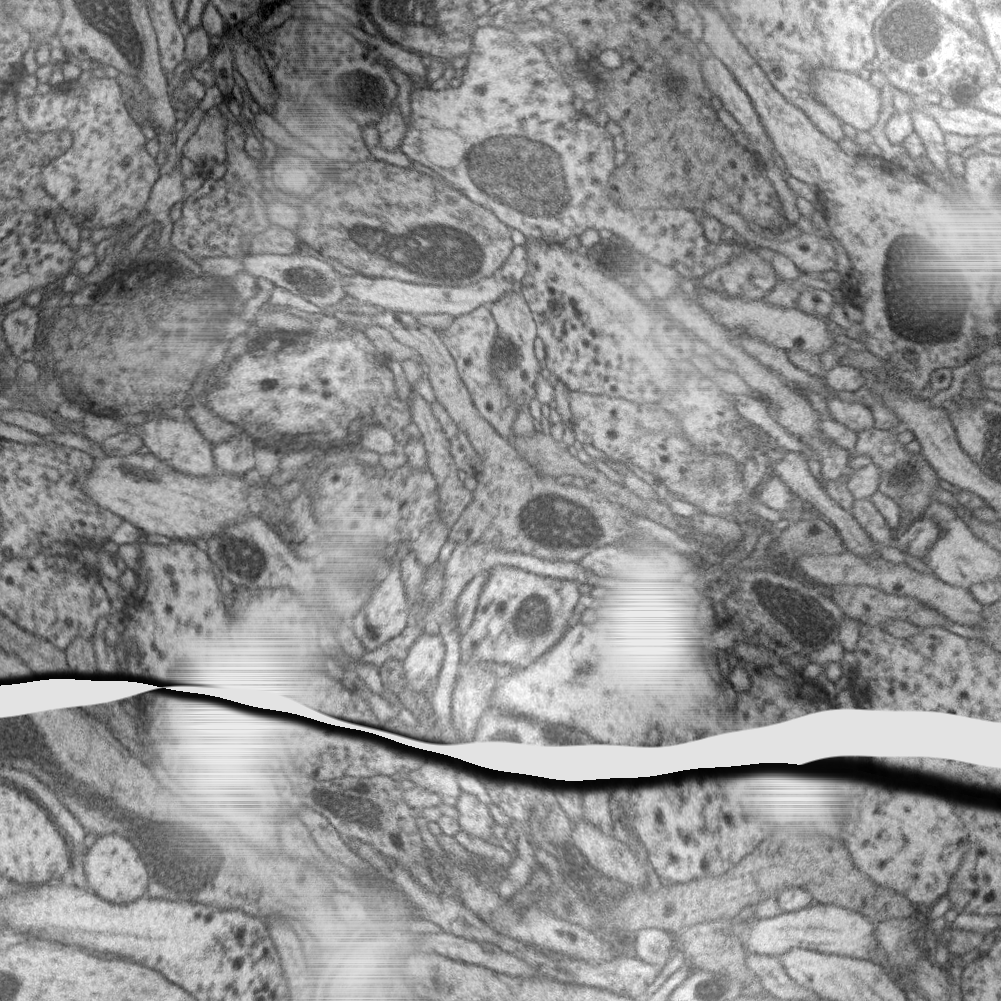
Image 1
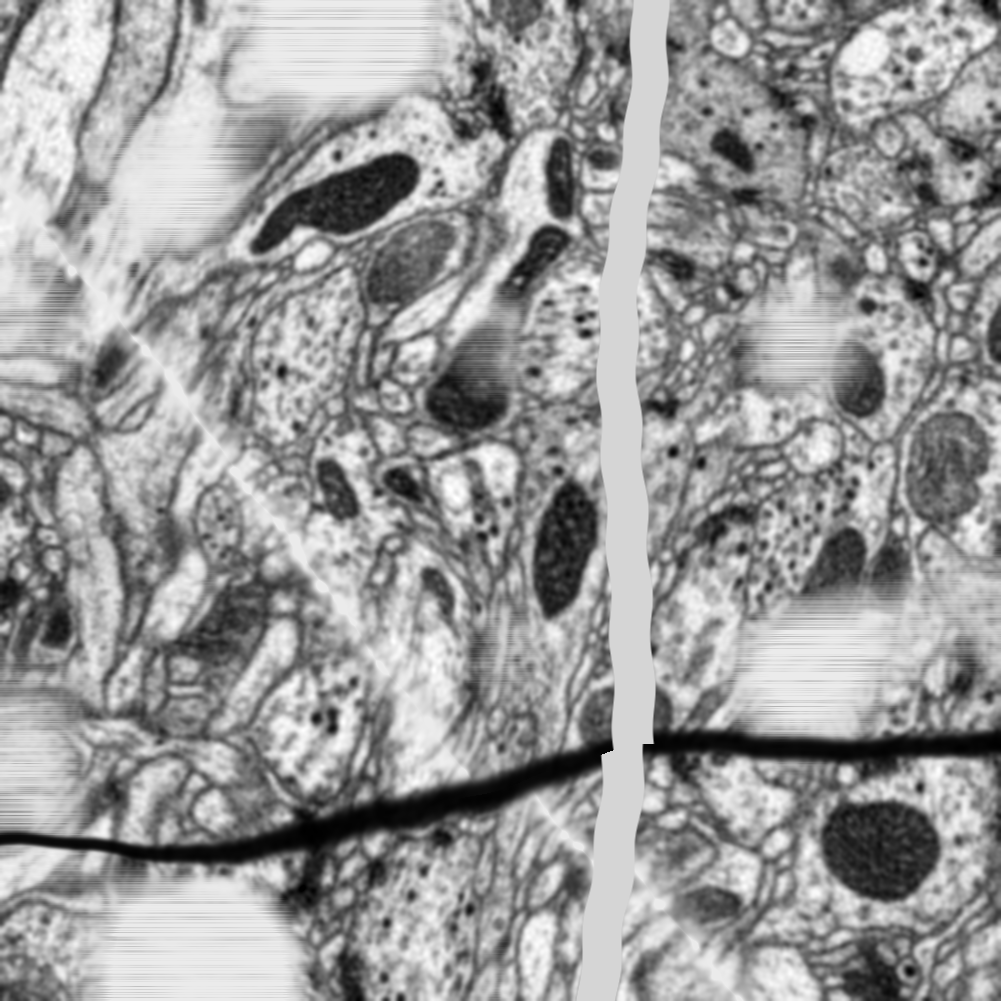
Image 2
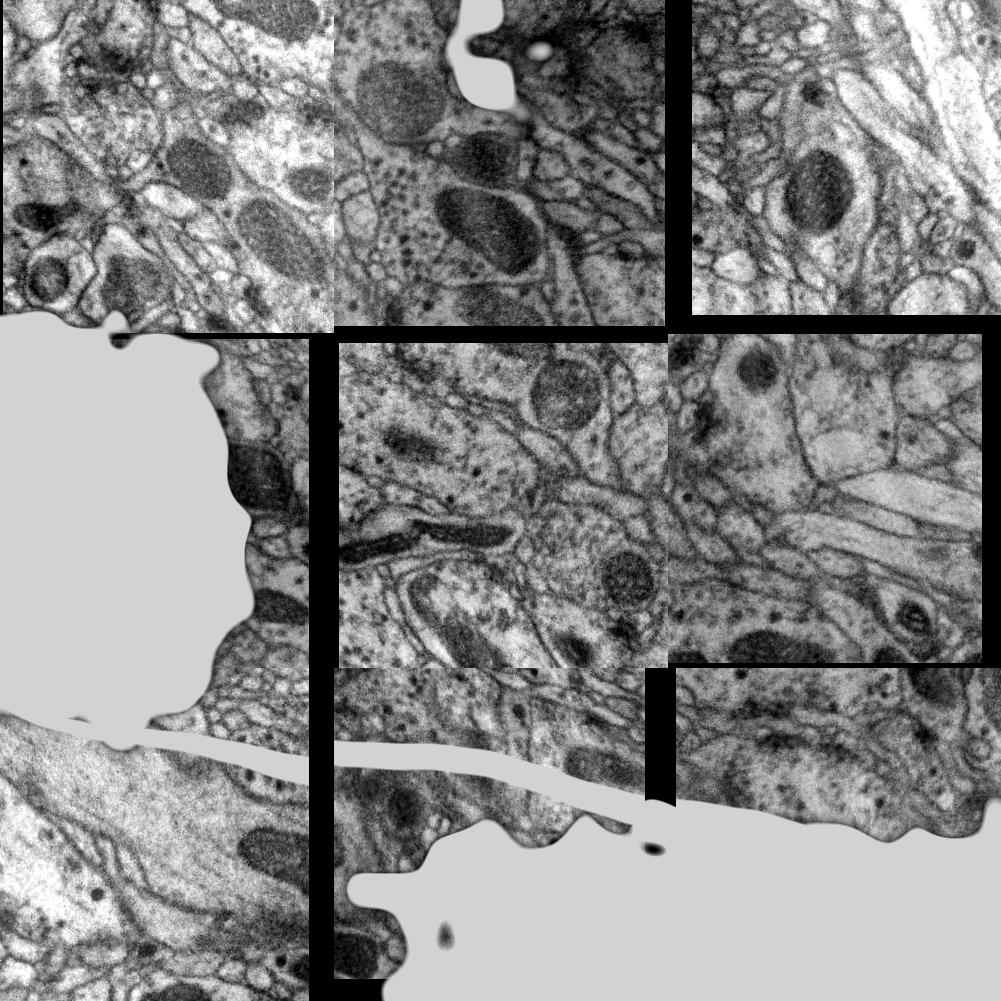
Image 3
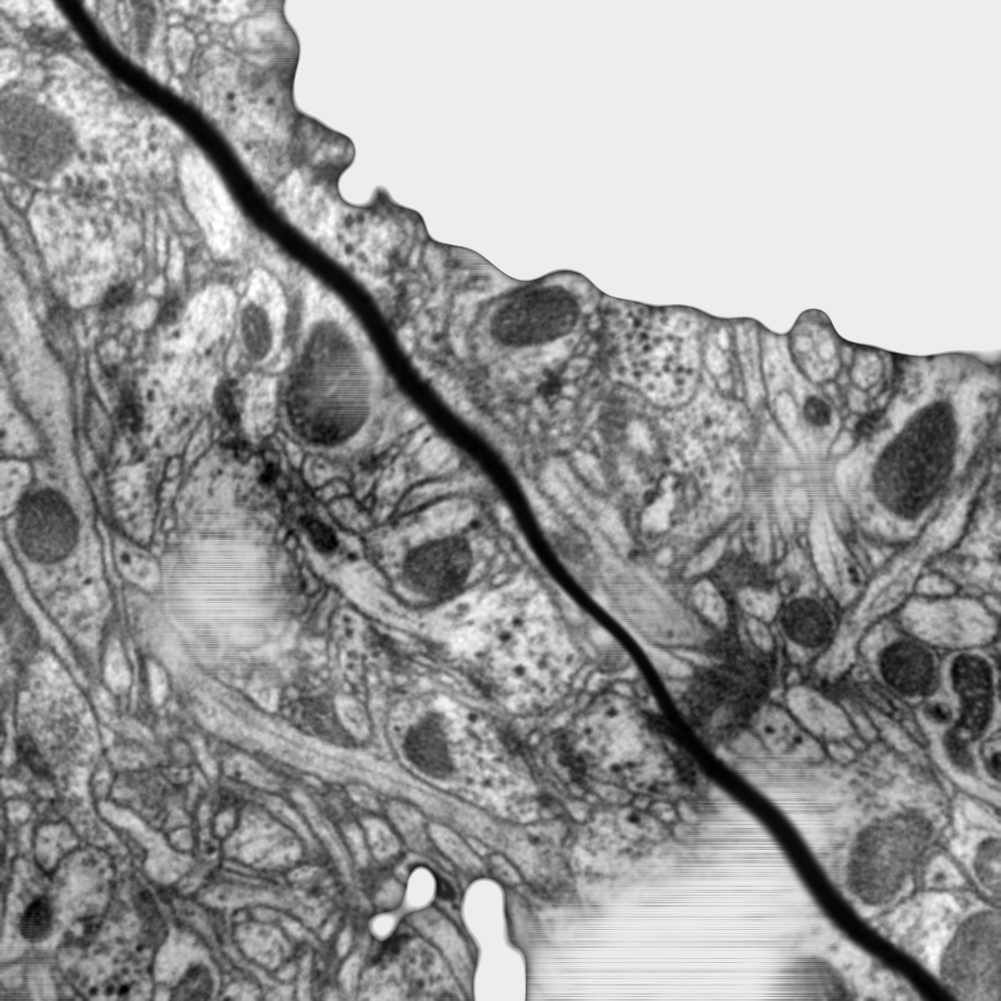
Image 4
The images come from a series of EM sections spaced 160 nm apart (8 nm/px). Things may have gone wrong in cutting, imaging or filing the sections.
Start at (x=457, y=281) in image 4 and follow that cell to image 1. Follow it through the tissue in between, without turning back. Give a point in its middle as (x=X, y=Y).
(x=470, y=344)

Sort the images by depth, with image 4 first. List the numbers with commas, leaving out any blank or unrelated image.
4, 1, 2, 3

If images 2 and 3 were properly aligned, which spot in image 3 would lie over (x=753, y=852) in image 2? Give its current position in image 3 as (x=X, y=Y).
(x=790, y=308)

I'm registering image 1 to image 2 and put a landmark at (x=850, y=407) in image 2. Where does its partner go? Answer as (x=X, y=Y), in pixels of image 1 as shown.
(x=479, y=267)

